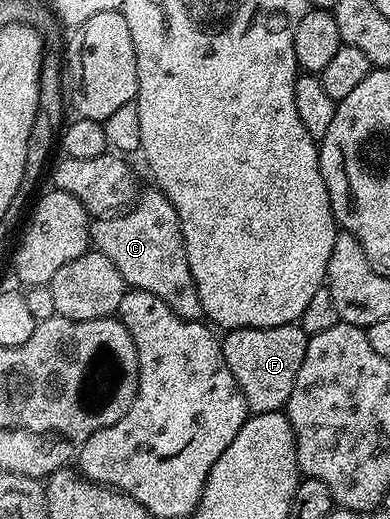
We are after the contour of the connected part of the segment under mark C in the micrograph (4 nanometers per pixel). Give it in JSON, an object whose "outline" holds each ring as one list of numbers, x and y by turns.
{"outline":[[144,188,138,194,130,211,92,220,91,245,103,253,117,271,121,271,124,282,130,288,157,295,157,299,161,299,161,303,169,306,181,319,203,321,205,314,201,307,201,295,197,295,193,271,189,271,187,244,179,216,164,193,160,193,158,188,150,188]]}

